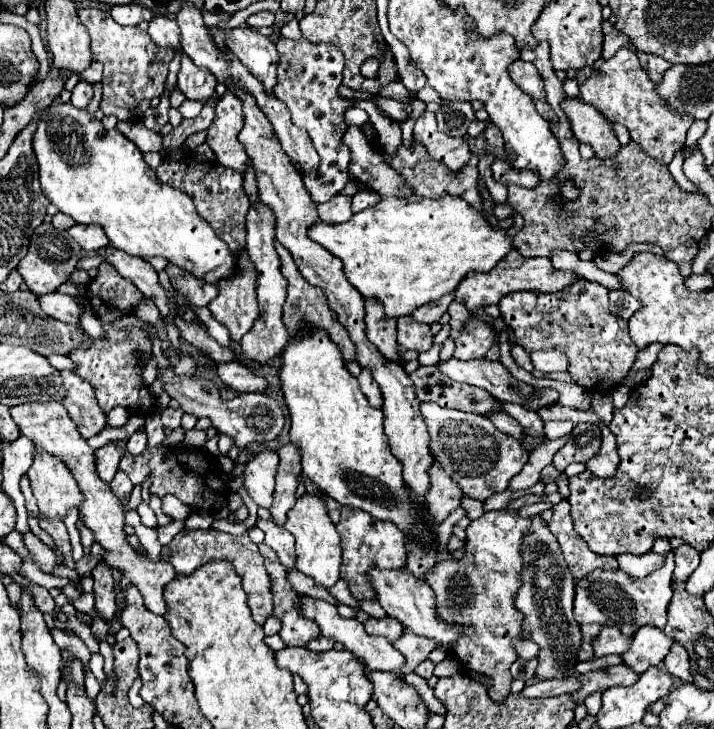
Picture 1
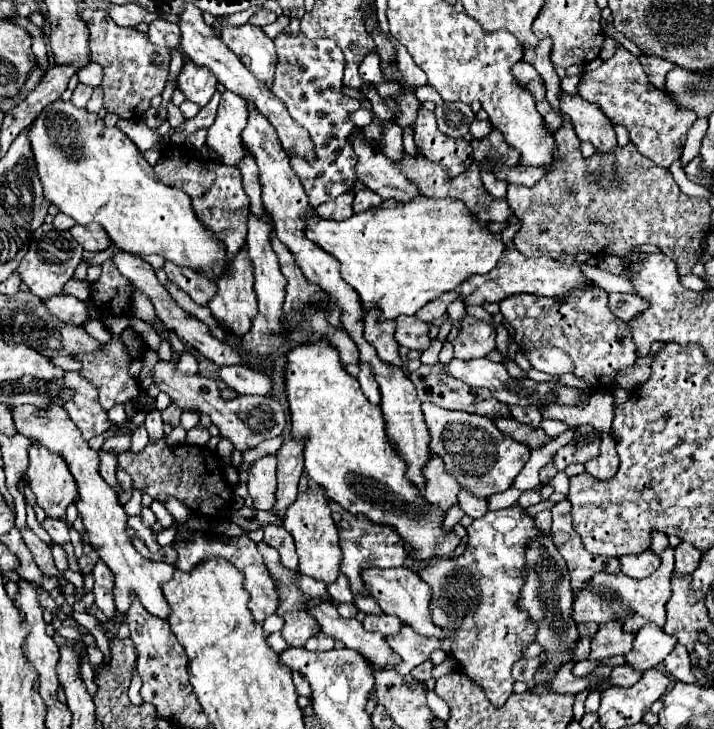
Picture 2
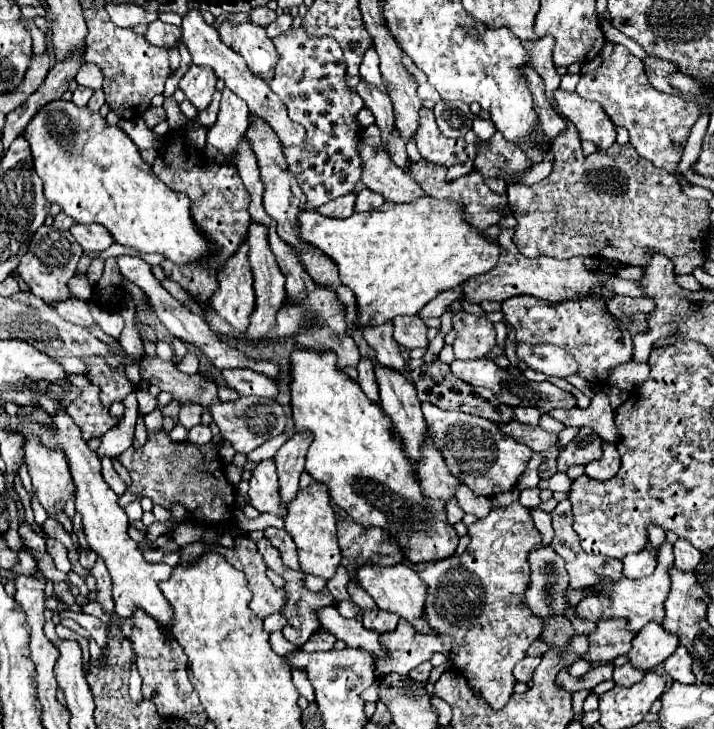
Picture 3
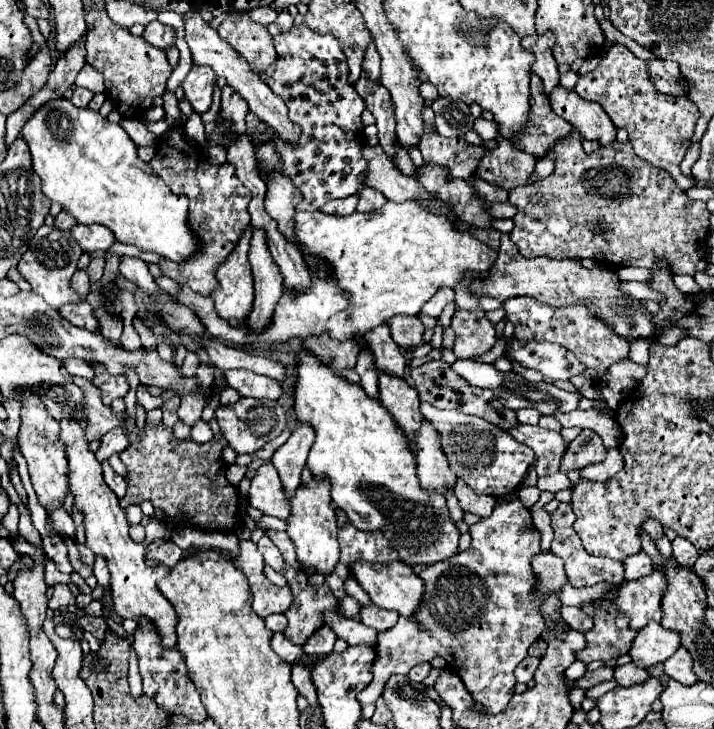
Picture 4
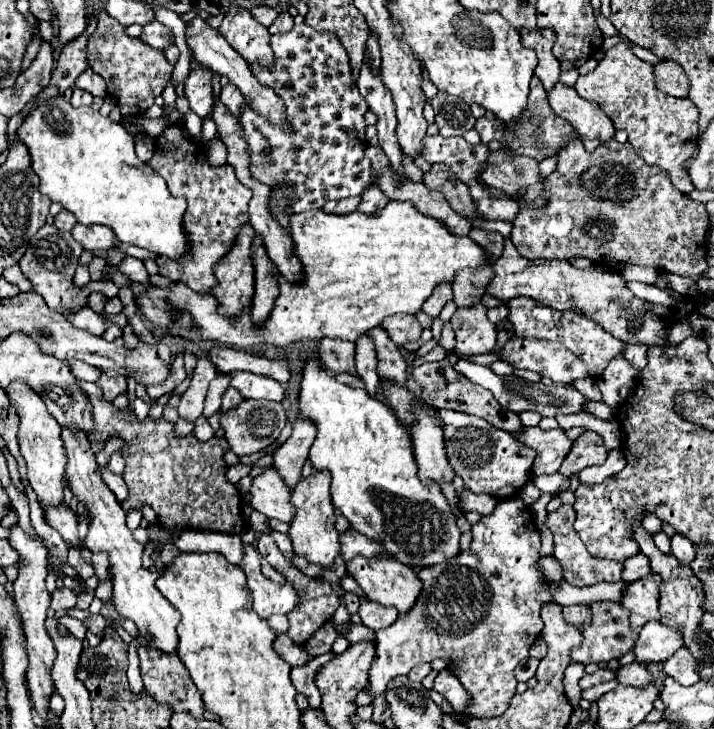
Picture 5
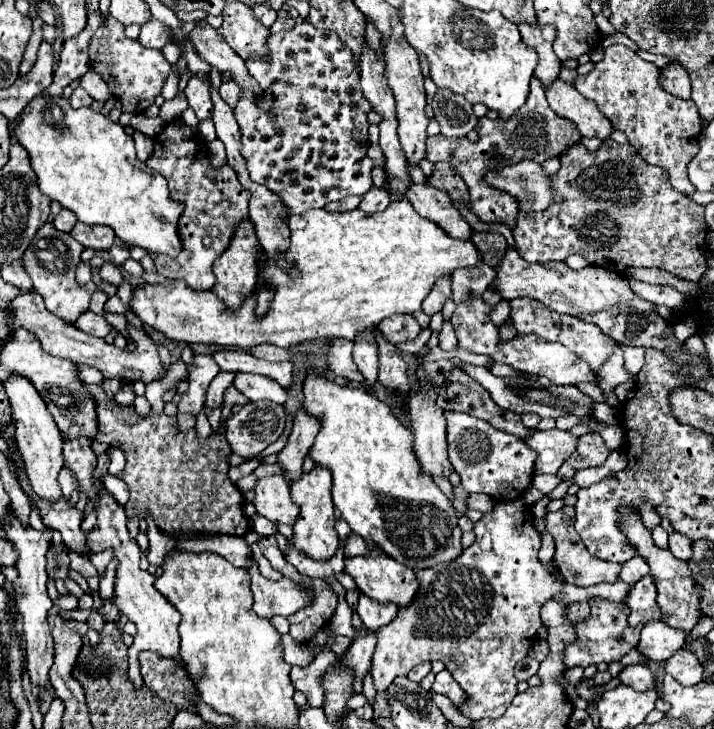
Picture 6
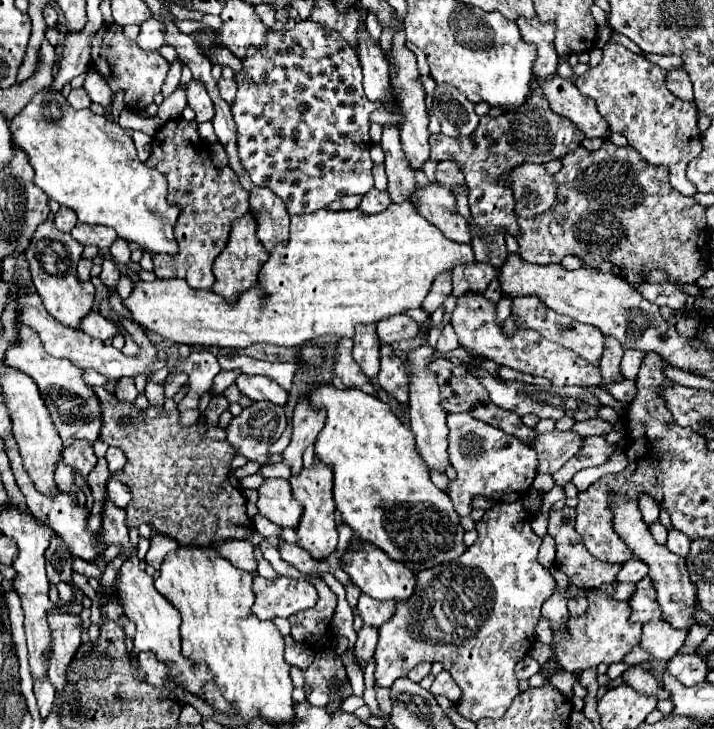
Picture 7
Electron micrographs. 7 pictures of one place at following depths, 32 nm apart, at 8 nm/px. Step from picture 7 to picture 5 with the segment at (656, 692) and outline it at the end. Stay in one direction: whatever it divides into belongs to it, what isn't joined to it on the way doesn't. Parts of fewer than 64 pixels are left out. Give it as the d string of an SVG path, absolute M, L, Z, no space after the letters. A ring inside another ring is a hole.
M638 662L618 668L616 678L618 678L620 684L634 686L634 688L646 688L652 682L652 674L646 670L646 666L642 666Z

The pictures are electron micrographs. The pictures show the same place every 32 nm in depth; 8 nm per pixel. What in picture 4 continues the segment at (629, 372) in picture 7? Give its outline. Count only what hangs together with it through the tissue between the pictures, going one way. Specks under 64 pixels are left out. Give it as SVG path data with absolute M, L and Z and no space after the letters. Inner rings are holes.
M636 340L636 342L630 344L628 358L630 358L632 362L636 362L636 364L646 366L646 364L648 364L648 348L650 348L648 340Z

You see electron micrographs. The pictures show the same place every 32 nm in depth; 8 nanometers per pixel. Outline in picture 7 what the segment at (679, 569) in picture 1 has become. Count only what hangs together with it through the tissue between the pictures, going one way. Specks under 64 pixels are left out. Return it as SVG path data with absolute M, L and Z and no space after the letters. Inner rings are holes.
M672 528L672 530L668 530L668 540L666 540L666 548L670 550L670 552L674 552L674 554L678 554L678 556L688 556L688 546L690 546L690 538L684 534L684 532L680 532L680 530L676 530L676 528Z

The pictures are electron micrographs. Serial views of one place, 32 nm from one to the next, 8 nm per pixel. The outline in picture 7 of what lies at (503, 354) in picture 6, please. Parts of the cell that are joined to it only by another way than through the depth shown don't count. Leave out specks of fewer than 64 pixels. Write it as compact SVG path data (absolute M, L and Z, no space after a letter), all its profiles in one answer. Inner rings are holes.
M466 292L458 298L458 304L452 312L452 326L456 330L458 342L470 350L476 352L498 366L508 366L524 374L532 376L544 376L554 386L580 386L580 388L592 388L602 384L600 368L578 356L576 352L546 340L536 330L522 330L516 328L512 336L504 334L502 326L496 324L496 304L490 302L482 292Z

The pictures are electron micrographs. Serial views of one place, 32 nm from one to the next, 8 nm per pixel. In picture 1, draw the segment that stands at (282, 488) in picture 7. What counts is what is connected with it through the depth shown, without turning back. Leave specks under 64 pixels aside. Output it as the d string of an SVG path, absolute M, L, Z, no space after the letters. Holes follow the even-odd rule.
M270 450L260 452L246 464L244 486L252 496L252 500L262 508L272 506L276 468L278 468L278 454Z

